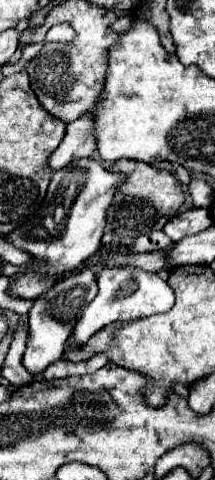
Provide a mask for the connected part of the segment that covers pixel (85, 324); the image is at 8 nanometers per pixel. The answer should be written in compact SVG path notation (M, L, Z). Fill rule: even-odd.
M105 266L99 272L97 278L99 284L99 292L93 298L93 302L83 310L79 322L75 324L75 340L77 346L87 344L87 340L99 332L101 328L105 328L107 324L113 322L129 322L129 320L137 320L137 318L145 318L151 314L161 314L171 310L175 296L173 290L169 288L169 284L165 280L159 278L159 274L153 272L145 272L133 266Z

